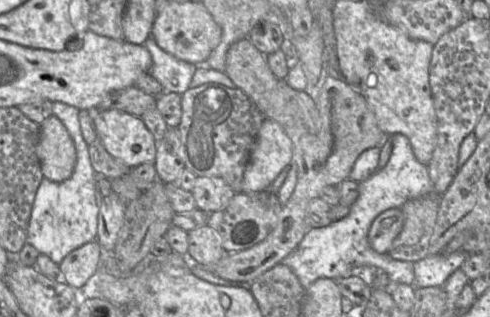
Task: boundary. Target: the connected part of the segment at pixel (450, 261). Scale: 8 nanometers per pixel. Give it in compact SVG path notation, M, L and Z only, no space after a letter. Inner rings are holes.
M463 250L446 254L444 252L429 255L414 262L414 286L443 287L450 275L459 269L468 254Z

